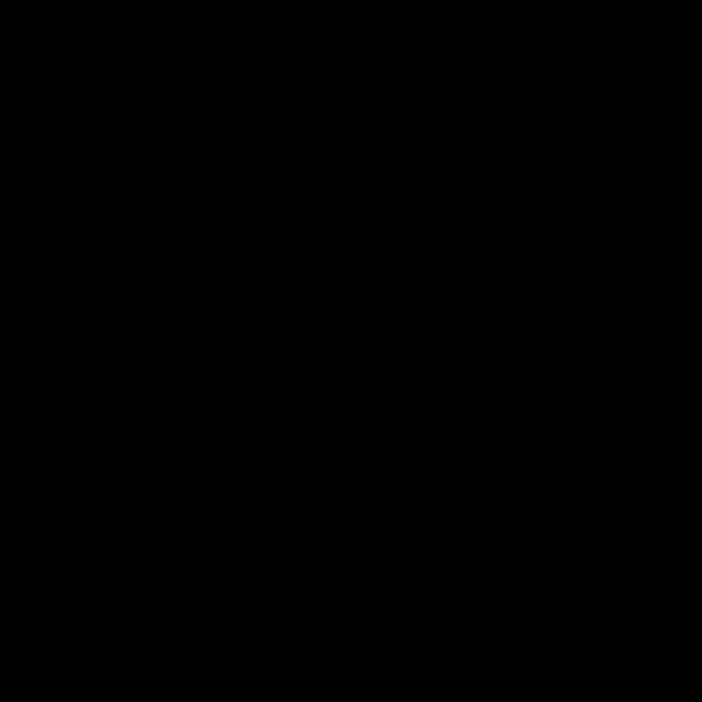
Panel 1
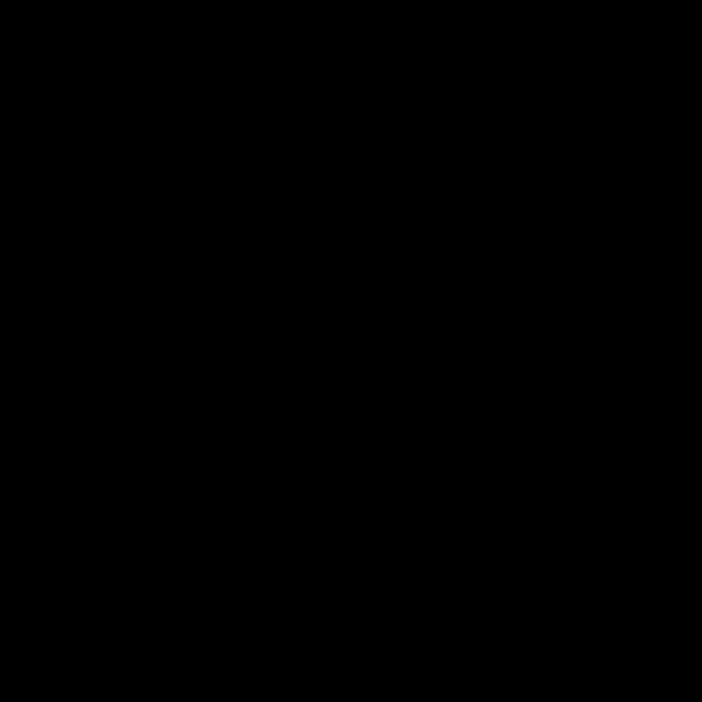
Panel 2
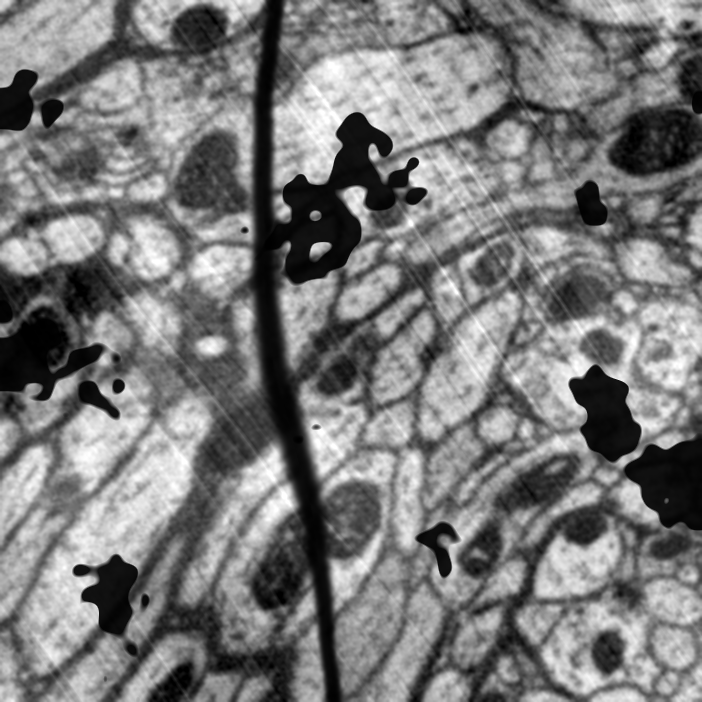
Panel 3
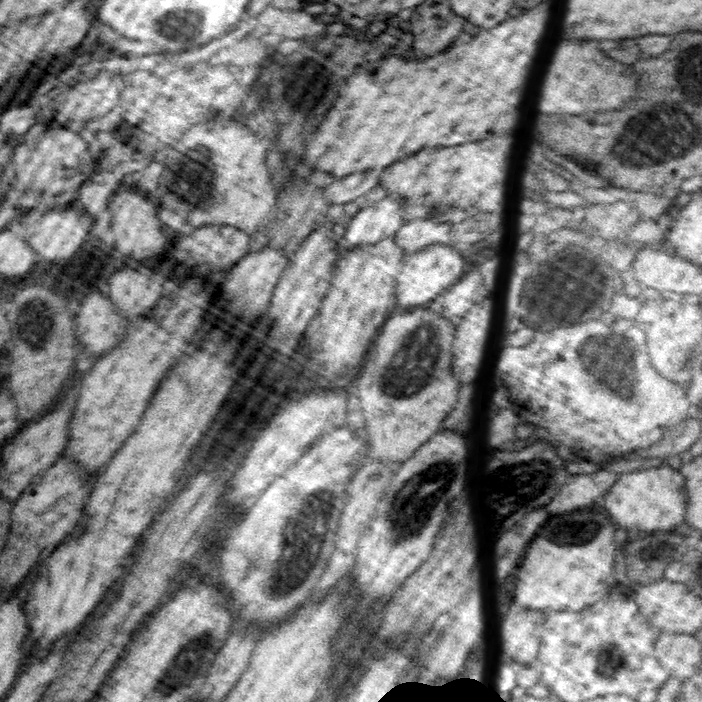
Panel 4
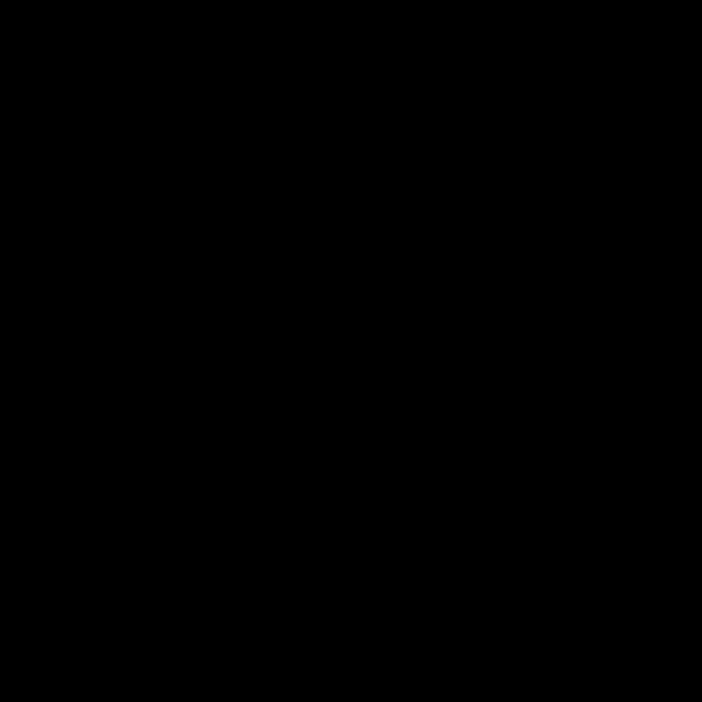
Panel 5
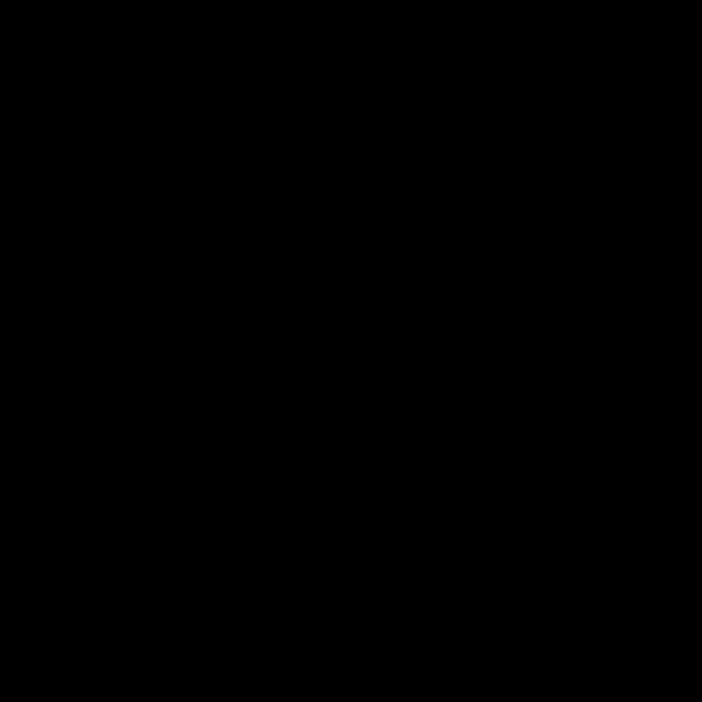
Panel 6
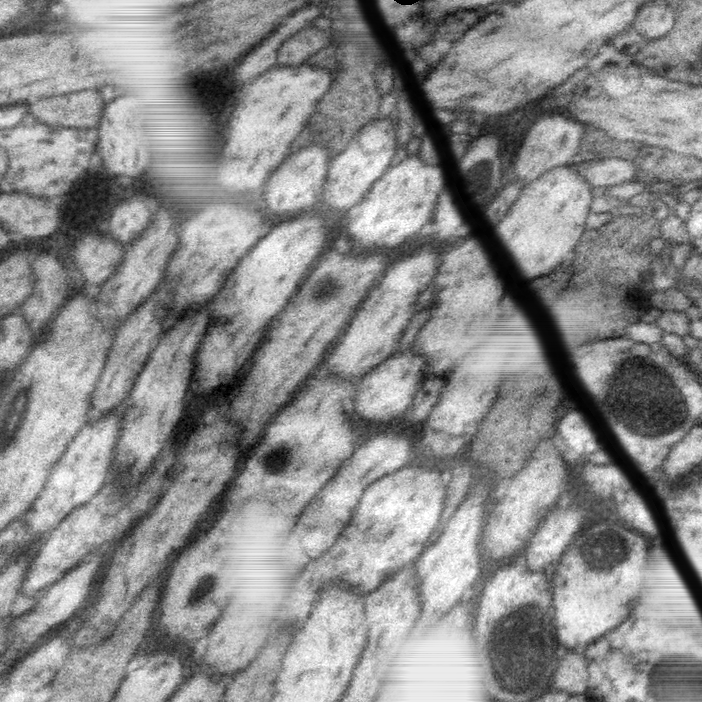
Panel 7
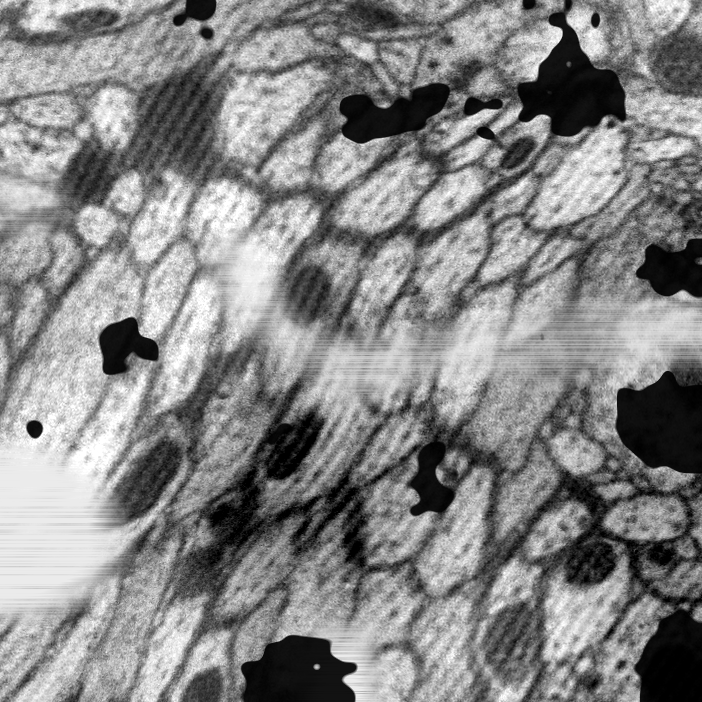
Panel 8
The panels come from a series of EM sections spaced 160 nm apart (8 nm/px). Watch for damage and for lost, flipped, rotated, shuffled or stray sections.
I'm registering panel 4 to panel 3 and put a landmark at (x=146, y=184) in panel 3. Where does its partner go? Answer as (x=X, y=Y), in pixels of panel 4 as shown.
(x=133, y=186)

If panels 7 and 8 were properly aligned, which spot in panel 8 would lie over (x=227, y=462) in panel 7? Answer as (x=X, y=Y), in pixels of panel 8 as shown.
(x=228, y=469)

